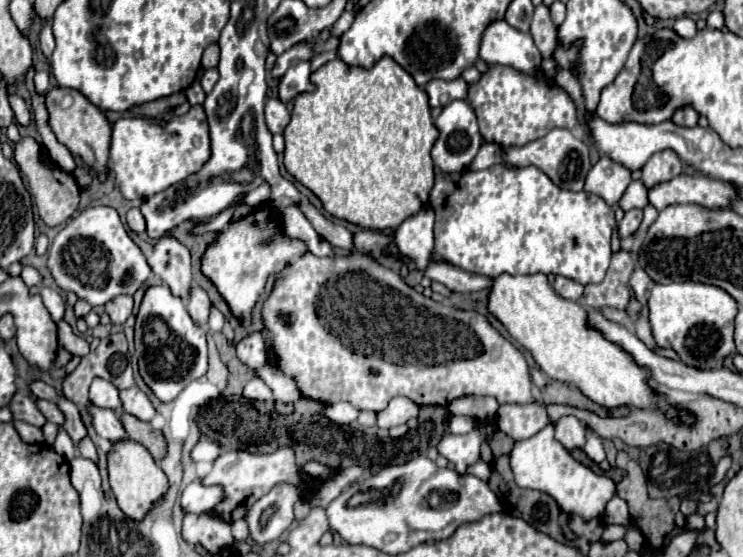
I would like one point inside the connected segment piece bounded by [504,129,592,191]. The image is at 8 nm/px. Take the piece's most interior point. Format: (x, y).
(563, 157)

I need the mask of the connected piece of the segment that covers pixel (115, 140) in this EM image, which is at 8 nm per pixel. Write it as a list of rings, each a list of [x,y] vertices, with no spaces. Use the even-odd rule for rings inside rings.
[[[200,105],[172,121],[124,117],[112,125],[110,161],[126,199],[146,199],[198,171],[210,157],[208,121]]]

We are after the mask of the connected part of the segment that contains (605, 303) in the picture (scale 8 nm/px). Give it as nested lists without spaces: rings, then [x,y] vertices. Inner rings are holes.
[[[616,251],[612,255],[610,269],[606,279],[596,285],[586,285],[584,295],[580,297],[580,305],[586,309],[602,309],[612,307],[624,311],[630,301],[630,275],[634,273],[636,253],[634,251]]]

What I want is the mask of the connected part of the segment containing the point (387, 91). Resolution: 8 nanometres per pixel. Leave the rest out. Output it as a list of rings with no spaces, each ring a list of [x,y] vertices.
[[[384,57],[382,61],[378,61],[372,69],[362,69],[362,67],[350,67],[340,59],[328,61],[326,65],[322,65],[318,71],[314,71],[310,75],[310,81],[316,85],[314,93],[304,93],[298,95],[294,101],[294,111],[292,111],[292,119],[288,123],[288,127],[284,129],[284,139],[286,139],[286,149],[284,149],[284,165],[288,169],[290,175],[294,175],[302,185],[306,185],[324,205],[324,209],[338,219],[350,221],[362,229],[374,229],[374,231],[382,231],[382,229],[396,229],[402,221],[406,221],[408,217],[416,215],[428,201],[428,193],[432,191],[432,181],[434,181],[434,165],[430,159],[430,149],[438,139],[438,129],[432,123],[432,115],[430,115],[430,105],[428,105],[428,95],[426,91],[422,91],[412,75],[408,71],[404,71],[400,65],[396,65],[396,61],[392,61],[390,57]]]

